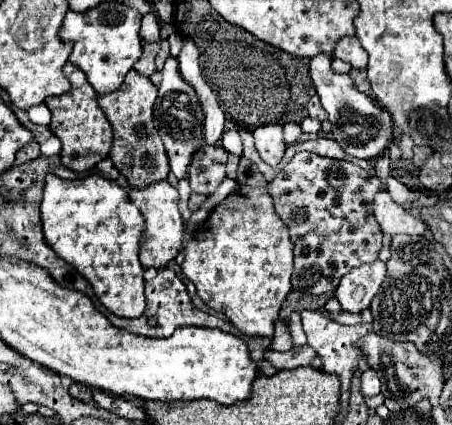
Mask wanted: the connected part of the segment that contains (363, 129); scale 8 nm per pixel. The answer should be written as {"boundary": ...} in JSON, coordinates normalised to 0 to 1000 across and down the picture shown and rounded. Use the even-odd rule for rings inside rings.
{"boundary":[[[701,129],[688,139],[688,186],[710,228],[715,256],[728,266],[728,285],[737,289],[732,318],[750,336],[750,346],[790,374],[825,374],[838,369],[861,336],[869,332],[869,280],[865,271],[830,247],[830,238],[799,219],[772,176],[746,176],[732,167],[732,134]]]}

